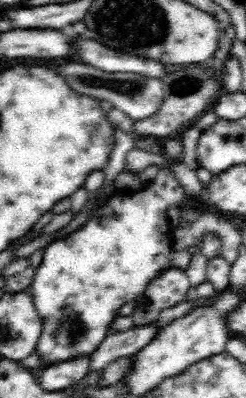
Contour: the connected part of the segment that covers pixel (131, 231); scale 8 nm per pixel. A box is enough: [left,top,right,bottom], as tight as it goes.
[27,169,187,365]

